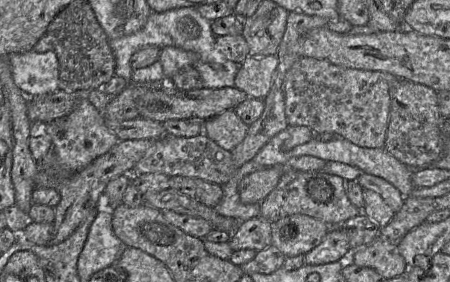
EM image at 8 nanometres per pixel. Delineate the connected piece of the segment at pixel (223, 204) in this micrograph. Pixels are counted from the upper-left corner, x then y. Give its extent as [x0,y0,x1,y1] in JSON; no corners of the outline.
[214,159,267,221]

